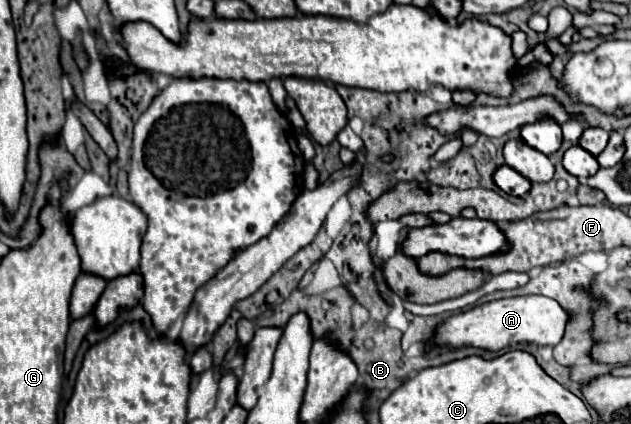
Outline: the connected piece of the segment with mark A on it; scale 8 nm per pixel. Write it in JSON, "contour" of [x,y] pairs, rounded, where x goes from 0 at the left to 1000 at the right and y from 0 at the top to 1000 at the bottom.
{"contour":[[[834,696],[834,700],[808,700],[777,710],[726,743],[707,752],[688,790],[688,814],[710,814],[710,818],[767,818],[767,823],[799,823],[808,809],[849,809],[849,814],[884,814],[894,795],[897,762],[903,757],[900,733],[872,700],[862,696]]]}

